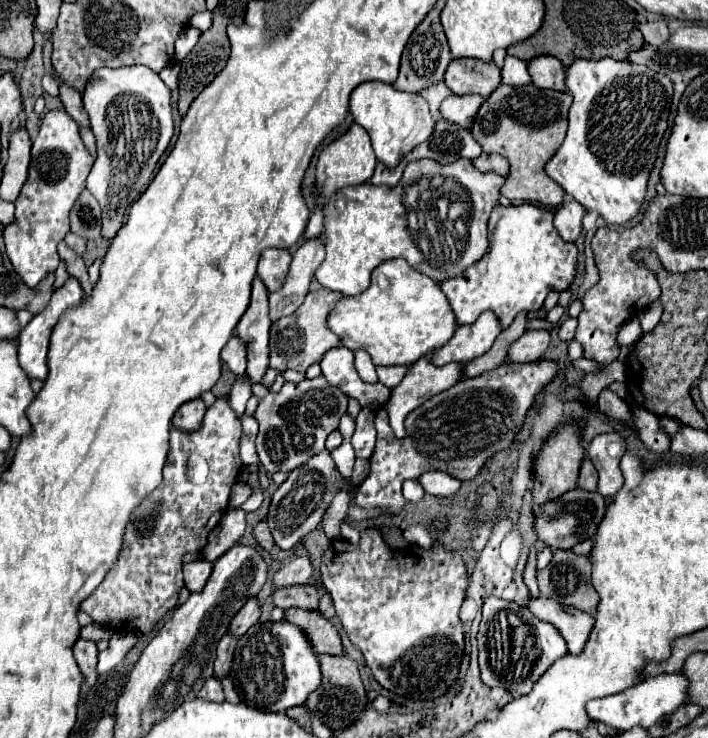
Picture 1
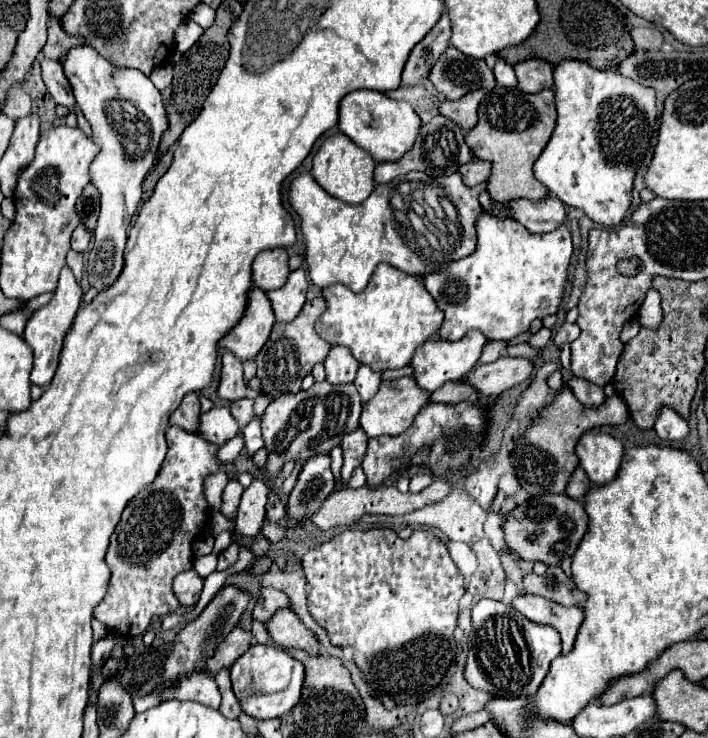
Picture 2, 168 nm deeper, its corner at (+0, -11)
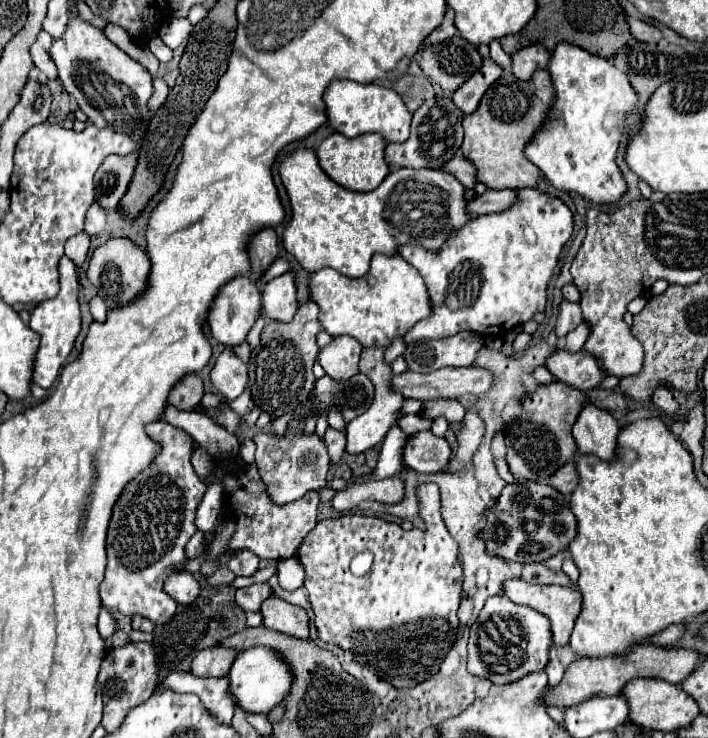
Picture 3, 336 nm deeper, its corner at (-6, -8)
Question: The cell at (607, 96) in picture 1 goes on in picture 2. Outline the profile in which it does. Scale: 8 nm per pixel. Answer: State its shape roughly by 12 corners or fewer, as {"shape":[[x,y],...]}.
{"shape":[[554,68],[556,130],[534,176],[620,226],[658,130],[656,90]]}

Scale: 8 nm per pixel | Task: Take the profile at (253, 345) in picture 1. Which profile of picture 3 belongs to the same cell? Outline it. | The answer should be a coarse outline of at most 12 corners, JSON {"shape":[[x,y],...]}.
{"shape":[[234,277],[206,315],[210,335],[234,347],[260,313],[260,289]]}

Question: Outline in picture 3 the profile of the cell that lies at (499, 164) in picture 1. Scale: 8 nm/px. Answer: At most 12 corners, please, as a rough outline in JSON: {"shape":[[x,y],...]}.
{"shape":[[462,155],[452,157],[442,169],[466,189],[476,185],[476,169]]}

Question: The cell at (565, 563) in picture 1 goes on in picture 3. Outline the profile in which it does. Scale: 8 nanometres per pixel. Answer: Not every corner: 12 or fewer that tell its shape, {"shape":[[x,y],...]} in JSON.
{"shape":[[544,563],[522,567],[522,579],[536,585],[572,585],[564,571]]}

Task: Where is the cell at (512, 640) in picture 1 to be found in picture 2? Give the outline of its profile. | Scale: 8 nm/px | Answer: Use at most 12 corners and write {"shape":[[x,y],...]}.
{"shape":[[496,600],[472,610],[464,676],[532,698],[560,634]]}

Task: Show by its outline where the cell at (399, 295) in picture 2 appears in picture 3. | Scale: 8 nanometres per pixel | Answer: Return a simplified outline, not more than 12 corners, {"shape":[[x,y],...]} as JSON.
{"shape":[[374,255],[348,279],[310,273],[332,335],[388,347],[430,315],[420,273]]}

